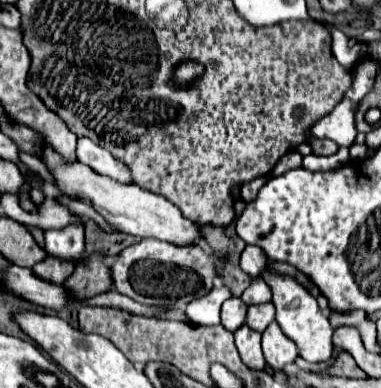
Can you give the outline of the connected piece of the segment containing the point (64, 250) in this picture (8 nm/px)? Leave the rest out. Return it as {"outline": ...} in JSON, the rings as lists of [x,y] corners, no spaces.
{"outline":[[[74,221],[62,229],[46,229],[46,251],[60,259],[72,259],[80,263],[84,259],[84,225]]]}

